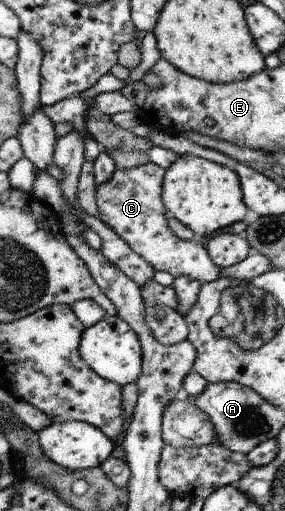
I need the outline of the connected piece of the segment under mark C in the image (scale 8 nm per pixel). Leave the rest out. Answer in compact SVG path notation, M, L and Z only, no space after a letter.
M149 161L146 164L122 170L116 168L114 174L106 182L96 185L95 201L98 209L98 218L108 225L119 237L122 237L133 251L136 251L155 271L167 271L173 277L189 276L201 285L215 281L221 275L221 268L213 263L212 256L208 254L208 248L205 248L197 241L187 241L178 238L167 225L167 215L165 207L161 201L161 183L165 168Z

